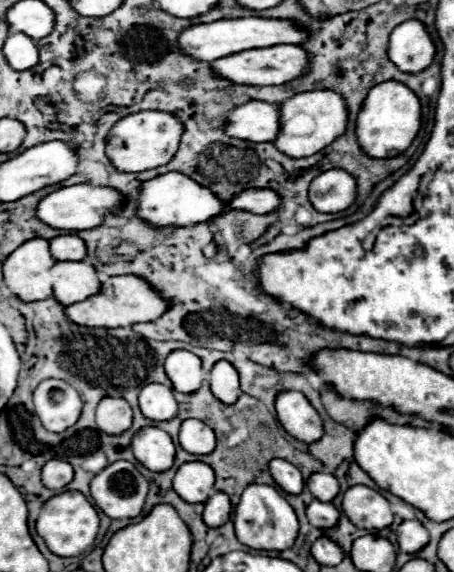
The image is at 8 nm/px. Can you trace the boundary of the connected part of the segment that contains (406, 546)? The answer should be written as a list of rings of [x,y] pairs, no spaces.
[[[412,519],[412,521],[402,521],[398,531],[396,531],[396,537],[398,537],[398,547],[402,553],[418,553],[426,543],[428,543],[428,531],[424,531],[422,523]]]

